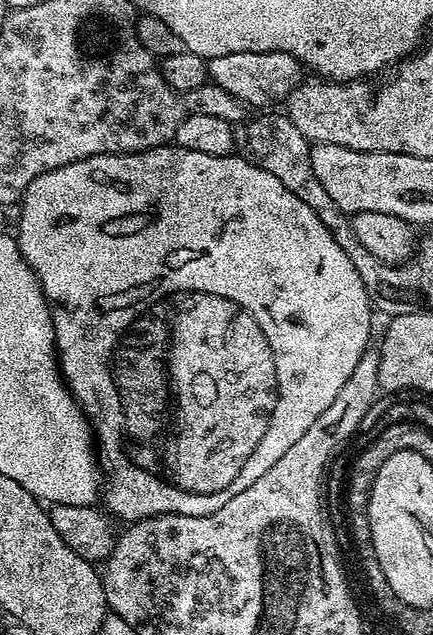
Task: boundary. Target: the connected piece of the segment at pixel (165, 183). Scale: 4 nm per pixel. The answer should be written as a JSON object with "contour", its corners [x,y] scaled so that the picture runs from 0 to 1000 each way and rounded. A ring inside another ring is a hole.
{"contour":[[[386,228],[349,231],[342,238],[307,238],[300,244],[203,247],[176,254],[166,260],[148,260],[139,266],[92,272],[92,279],[83,279],[83,285],[74,285],[74,291],[65,291],[65,298],[51,306],[48,326],[51,334],[42,339],[42,364],[37,362],[42,397],[51,400],[51,409],[79,425],[97,450],[125,513],[125,545],[134,550],[134,575],[143,580],[143,595],[152,598],[152,608],[171,622],[171,630],[189,639],[189,649],[208,661],[208,671],[231,699],[231,723],[240,731],[240,792],[245,786],[247,795],[242,800],[268,817],[273,814],[291,817],[289,820],[316,820],[344,817],[351,811],[499,808],[499,802],[508,802],[508,795],[536,789],[536,783],[545,783],[545,776],[564,776],[564,770],[573,770],[573,764],[582,764],[582,757],[591,757],[591,751],[619,745],[624,734],[637,726],[647,726],[647,720],[656,720],[656,713],[665,713],[665,707],[674,707],[674,701],[684,701],[684,694],[693,694],[693,688],[702,688],[702,682],[711,682],[711,676],[725,668],[730,657],[739,657],[739,650],[748,650],[748,644],[758,644],[758,638],[767,638],[767,631],[776,631],[776,619],[785,619],[785,613],[794,613],[794,600],[804,600],[804,594],[813,594],[813,581],[822,581],[822,569],[831,569],[836,557],[857,545],[855,483],[859,490],[859,469],[845,458],[841,443],[831,443],[831,430],[822,430],[822,417],[813,417],[804,398],[794,398],[794,392],[785,392],[785,386],[776,386],[776,373],[767,373],[767,367],[758,367],[748,348],[739,348],[739,342],[730,342],[730,335],[721,335],[721,329],[711,329],[711,323],[702,323],[702,317],[693,317],[693,310],[684,310],[684,304],[670,302],[642,280],[628,279],[628,272],[619,272],[619,266],[600,266],[591,260],[582,260],[547,241],[517,247],[480,247],[480,241],[443,241],[443,235]],[[277,685],[282,685],[282,691],[291,691],[291,710],[300,710],[300,717],[309,717],[309,723],[319,723],[319,729],[328,729],[328,735],[346,735],[346,742],[365,742],[365,748],[383,748],[383,754],[402,754],[402,761],[420,761],[420,767],[448,767],[448,773],[416,776],[406,770],[393,770],[393,767],[356,757],[351,751],[337,751],[333,745],[309,745],[296,729],[277,729],[277,710],[273,710]],[[473,717],[476,767],[467,756],[467,721]]]}

